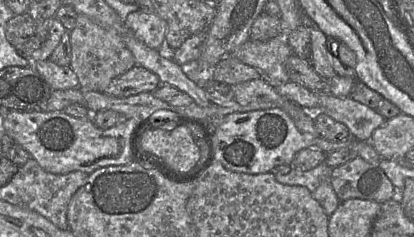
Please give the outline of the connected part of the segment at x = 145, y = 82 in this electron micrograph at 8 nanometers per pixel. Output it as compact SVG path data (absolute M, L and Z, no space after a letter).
M136 65L114 78L104 92L114 97L126 98L142 92L153 92L160 85L156 74Z

